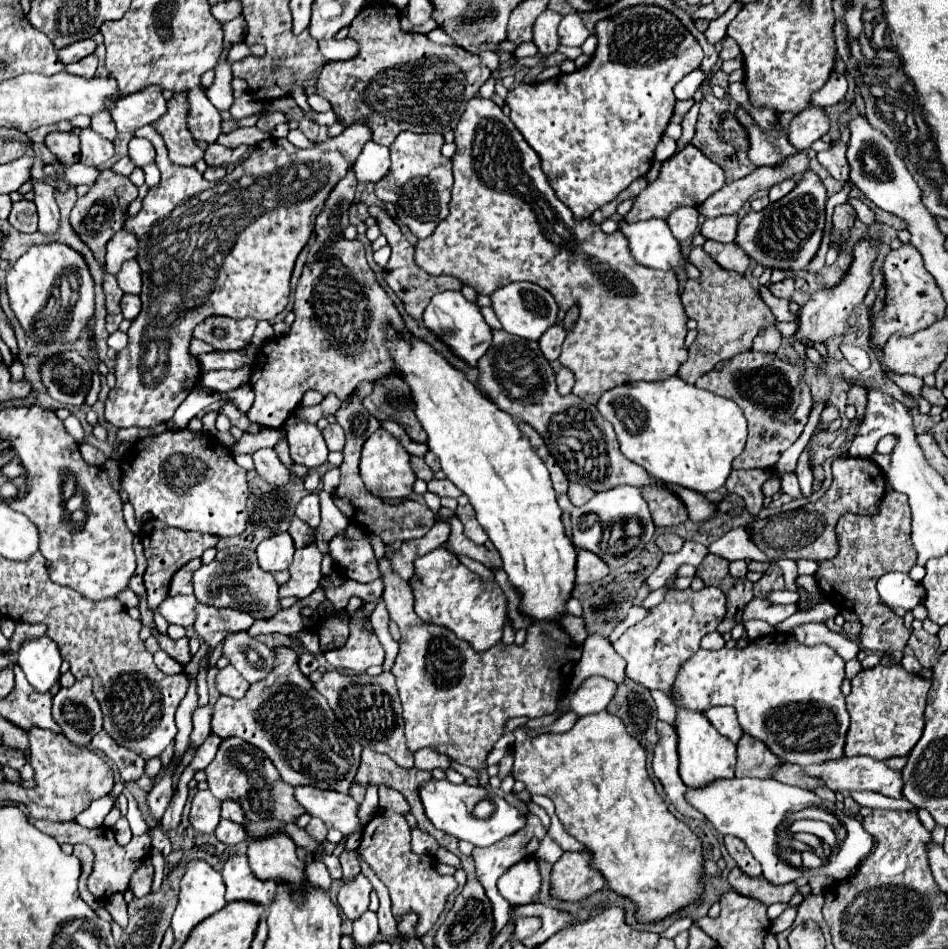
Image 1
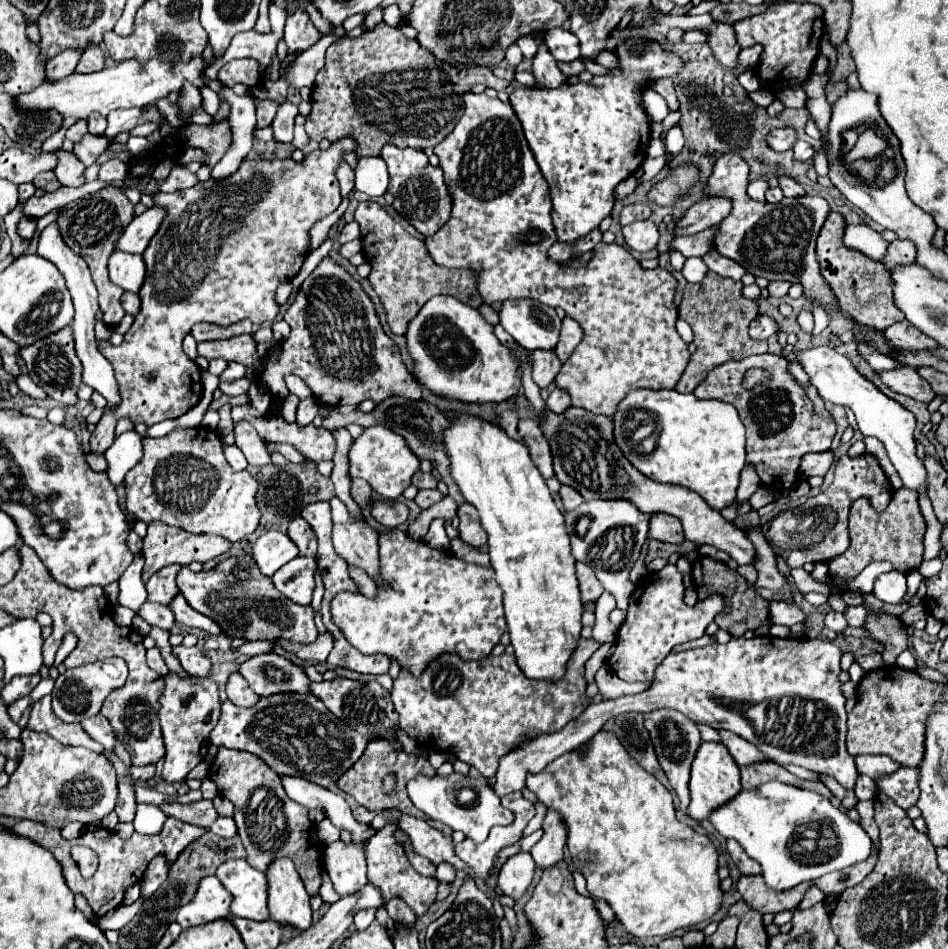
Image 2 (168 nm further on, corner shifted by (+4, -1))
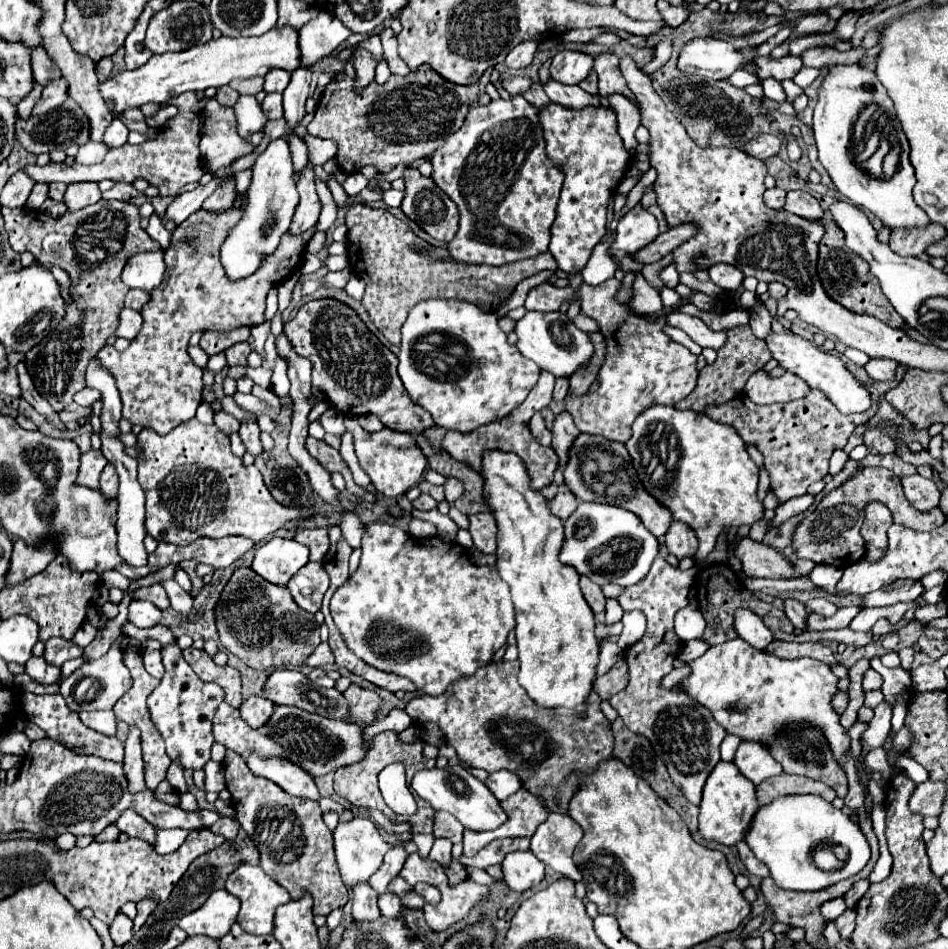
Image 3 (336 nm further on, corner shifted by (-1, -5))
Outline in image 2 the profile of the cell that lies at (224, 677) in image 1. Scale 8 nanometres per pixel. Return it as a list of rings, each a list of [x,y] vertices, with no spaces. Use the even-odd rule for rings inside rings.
[[[240,673],[230,675],[230,681],[226,685],[226,695],[238,707],[252,707],[260,701],[260,697],[248,687],[248,683],[244,681],[244,677]]]

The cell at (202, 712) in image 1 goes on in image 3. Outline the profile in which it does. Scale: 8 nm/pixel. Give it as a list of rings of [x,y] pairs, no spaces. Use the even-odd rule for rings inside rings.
[[[177,643],[163,647],[161,655],[165,675],[159,687],[147,699],[151,721],[159,729],[171,761],[181,763],[181,767],[189,771],[203,769],[205,763],[211,759],[211,745],[215,741],[211,731],[213,713],[217,711],[217,705],[225,701],[225,693],[221,693],[221,687],[217,687],[215,683],[205,683],[195,675],[195,671],[183,659]]]

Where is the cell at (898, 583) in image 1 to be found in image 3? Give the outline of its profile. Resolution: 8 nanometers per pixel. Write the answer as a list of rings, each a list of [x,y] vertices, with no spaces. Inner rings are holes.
[[[897,579],[877,591],[871,591],[861,597],[861,607],[889,607],[901,601],[915,601],[923,591],[921,581],[915,579]]]

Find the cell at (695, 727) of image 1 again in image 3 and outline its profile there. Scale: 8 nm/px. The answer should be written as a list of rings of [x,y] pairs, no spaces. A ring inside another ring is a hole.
[[[719,761],[709,773],[703,787],[703,801],[699,813],[699,831],[705,839],[717,841],[723,845],[735,845],[743,839],[759,803],[755,799],[755,785],[741,775],[741,771],[731,761]]]

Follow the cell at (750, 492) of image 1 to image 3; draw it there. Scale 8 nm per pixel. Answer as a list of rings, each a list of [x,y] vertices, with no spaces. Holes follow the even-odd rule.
[[[785,599],[783,603],[785,603],[785,615],[789,617],[789,621],[795,627],[805,629],[805,615],[807,615],[805,605],[801,601],[797,601],[797,599]]]

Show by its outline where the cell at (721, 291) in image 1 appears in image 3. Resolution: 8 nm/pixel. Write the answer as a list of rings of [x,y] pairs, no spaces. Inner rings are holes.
[[[739,325],[733,329],[725,329],[727,333],[727,341],[721,349],[717,349],[717,359],[711,365],[705,365],[699,371],[699,379],[697,379],[697,387],[689,393],[689,397],[681,399],[675,407],[677,409],[693,409],[693,411],[703,411],[705,405],[709,403],[725,403],[729,399],[733,399],[735,395],[743,393],[743,385],[749,379],[751,373],[755,373],[757,369],[761,369],[769,359],[771,353],[767,349],[767,343],[763,339],[757,339],[749,325]]]

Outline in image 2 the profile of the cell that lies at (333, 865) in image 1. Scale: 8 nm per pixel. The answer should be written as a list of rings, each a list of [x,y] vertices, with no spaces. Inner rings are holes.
[[[324,873],[324,887],[322,887],[322,891],[320,891],[320,897],[322,897],[322,901],[324,903],[336,903],[338,899],[340,899],[340,895],[334,891],[334,887],[332,887],[332,881],[328,879],[328,873]]]

